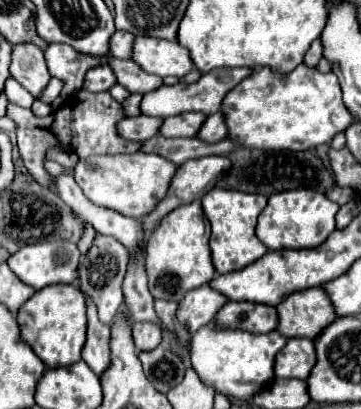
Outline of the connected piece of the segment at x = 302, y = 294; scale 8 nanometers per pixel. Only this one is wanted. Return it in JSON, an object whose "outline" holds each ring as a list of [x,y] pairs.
{"outline":[[[311,287],[291,293],[283,303],[277,305],[277,331],[291,337],[315,339],[321,329],[337,319],[337,313],[321,287]]]}

